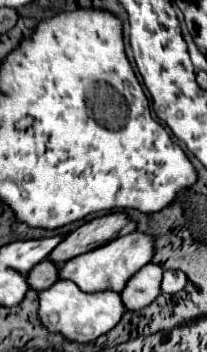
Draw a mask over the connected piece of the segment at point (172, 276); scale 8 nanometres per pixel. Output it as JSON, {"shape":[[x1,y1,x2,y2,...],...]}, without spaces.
{"shape":[[168,269,164,271,164,279,162,279,162,291,164,293,178,293,184,289,184,285,188,283,188,277,184,275,184,271,174,271]]}

